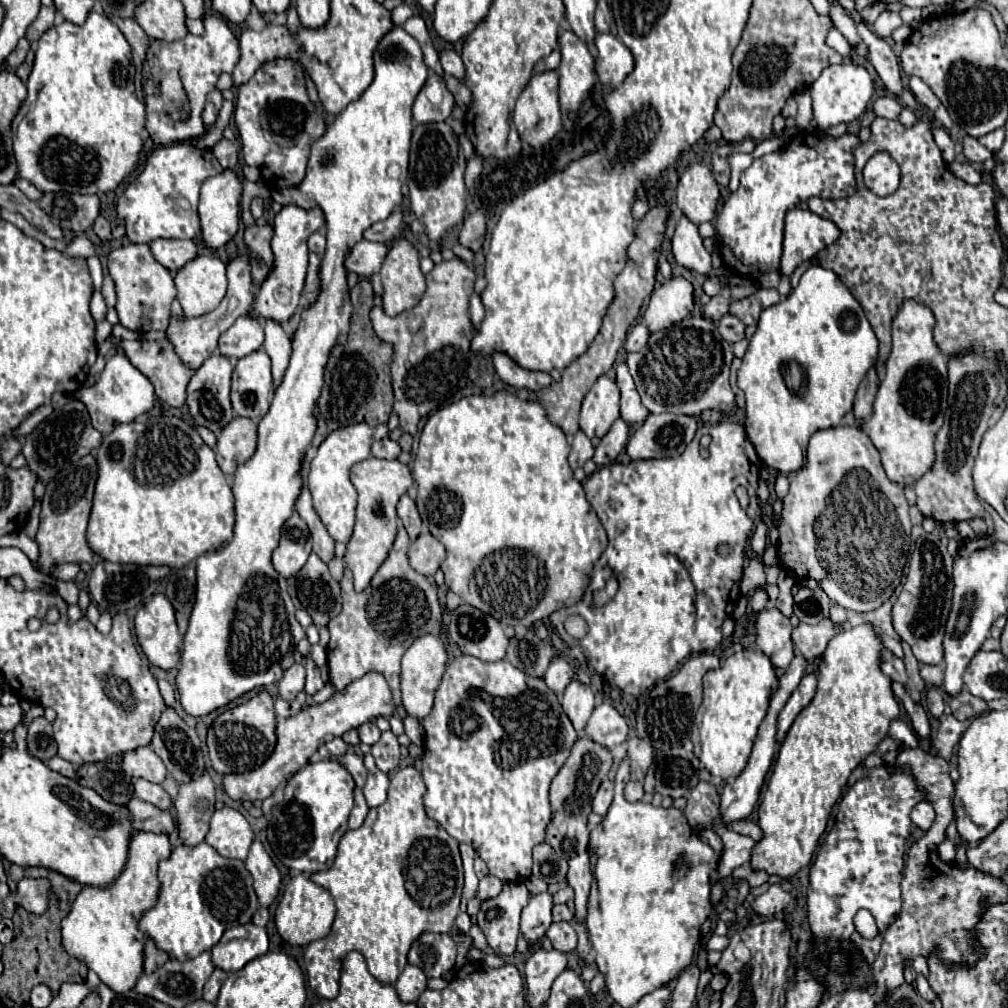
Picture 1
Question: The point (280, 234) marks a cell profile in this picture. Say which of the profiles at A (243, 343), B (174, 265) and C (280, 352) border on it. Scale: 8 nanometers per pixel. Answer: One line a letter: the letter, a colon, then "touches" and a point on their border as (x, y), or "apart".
A: touches (255, 319)
B: apart
C: touches (273, 321)

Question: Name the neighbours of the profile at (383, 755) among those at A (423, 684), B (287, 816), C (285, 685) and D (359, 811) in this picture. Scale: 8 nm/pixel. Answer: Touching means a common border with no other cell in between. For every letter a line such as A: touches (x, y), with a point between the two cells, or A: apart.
A: apart
B: apart
C: apart
D: apart

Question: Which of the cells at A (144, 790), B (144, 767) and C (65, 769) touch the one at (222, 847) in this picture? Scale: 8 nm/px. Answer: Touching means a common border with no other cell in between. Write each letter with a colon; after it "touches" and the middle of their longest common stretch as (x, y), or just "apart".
A: apart
B: apart
C: apart

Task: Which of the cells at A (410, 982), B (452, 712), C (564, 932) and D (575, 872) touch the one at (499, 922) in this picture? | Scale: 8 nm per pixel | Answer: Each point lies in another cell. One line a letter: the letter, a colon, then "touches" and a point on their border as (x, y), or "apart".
A: apart
B: touches (513, 882)
C: apart
D: apart

